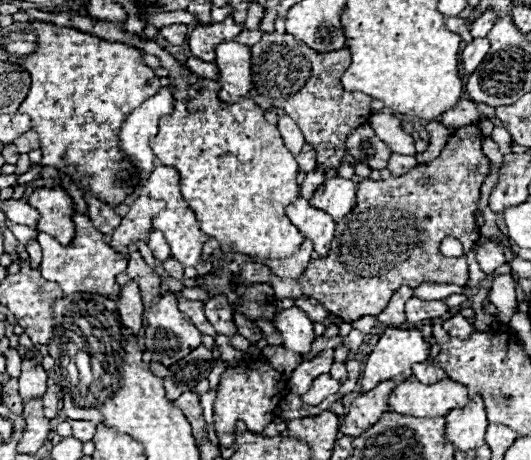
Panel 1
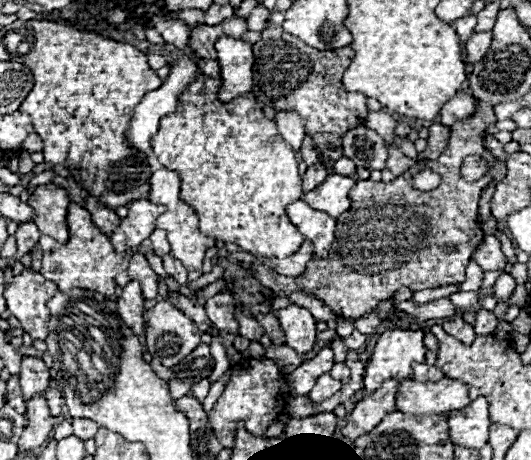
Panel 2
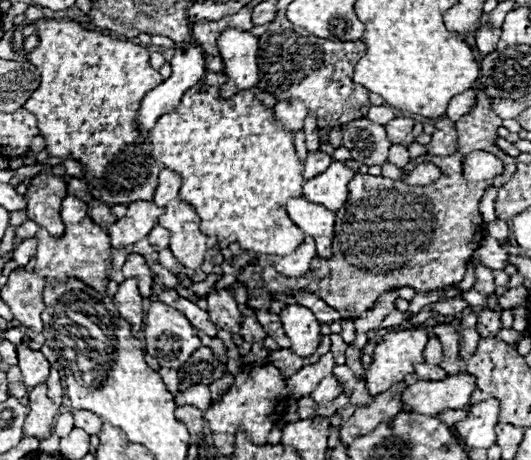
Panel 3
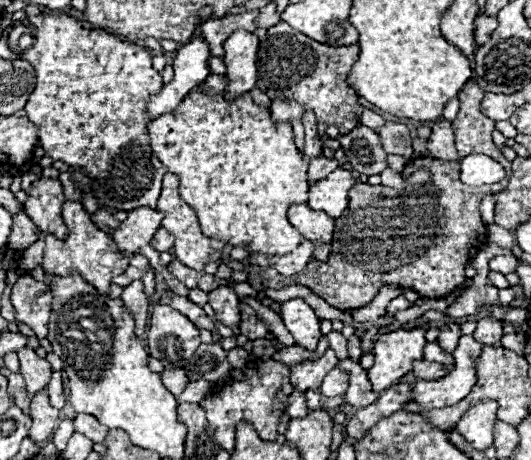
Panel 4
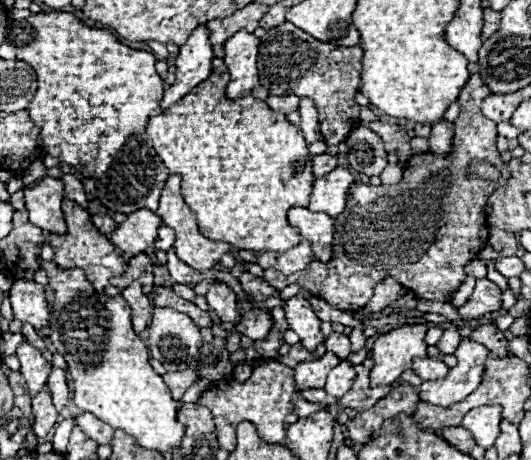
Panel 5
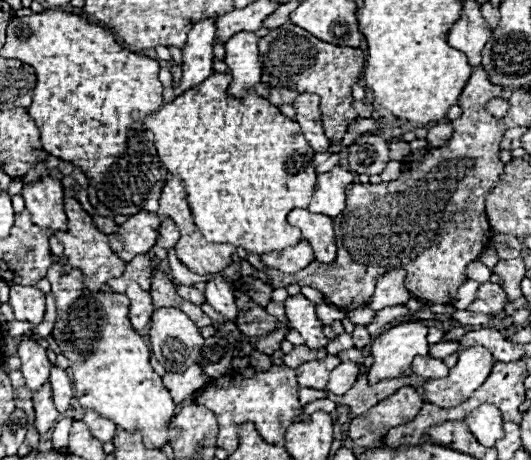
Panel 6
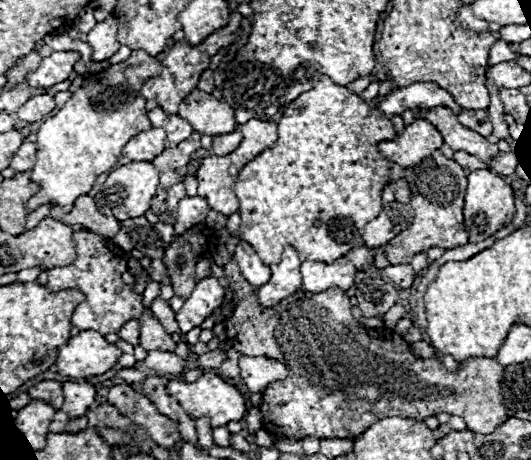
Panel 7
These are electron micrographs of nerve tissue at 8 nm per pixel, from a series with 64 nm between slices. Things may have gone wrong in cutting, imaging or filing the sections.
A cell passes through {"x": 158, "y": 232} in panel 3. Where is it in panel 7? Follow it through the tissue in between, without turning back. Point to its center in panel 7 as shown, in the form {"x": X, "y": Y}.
{"x": 222, "y": 146}

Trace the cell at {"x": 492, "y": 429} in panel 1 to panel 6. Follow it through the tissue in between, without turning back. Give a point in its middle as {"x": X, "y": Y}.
{"x": 509, "y": 445}

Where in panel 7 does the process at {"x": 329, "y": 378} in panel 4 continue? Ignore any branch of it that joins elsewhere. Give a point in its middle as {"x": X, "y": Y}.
{"x": 168, "y": 363}

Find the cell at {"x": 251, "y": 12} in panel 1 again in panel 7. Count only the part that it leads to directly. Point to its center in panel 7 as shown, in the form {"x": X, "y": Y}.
{"x": 467, "y": 163}

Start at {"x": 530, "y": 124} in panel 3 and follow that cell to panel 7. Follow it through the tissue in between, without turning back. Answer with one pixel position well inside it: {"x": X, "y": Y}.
{"x": 342, "y": 379}

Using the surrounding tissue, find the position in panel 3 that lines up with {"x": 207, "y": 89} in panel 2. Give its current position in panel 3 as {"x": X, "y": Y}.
{"x": 206, "y": 87}

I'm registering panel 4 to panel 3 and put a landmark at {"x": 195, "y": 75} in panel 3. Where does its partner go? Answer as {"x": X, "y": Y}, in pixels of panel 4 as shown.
{"x": 196, "y": 77}

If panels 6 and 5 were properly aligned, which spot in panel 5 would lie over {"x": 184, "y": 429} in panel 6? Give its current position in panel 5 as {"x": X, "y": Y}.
{"x": 184, "y": 429}

